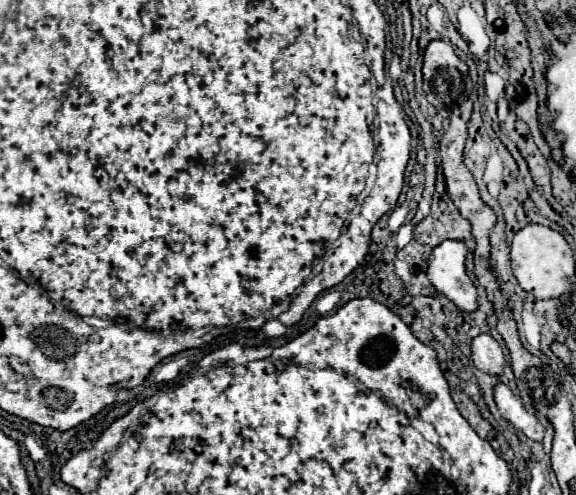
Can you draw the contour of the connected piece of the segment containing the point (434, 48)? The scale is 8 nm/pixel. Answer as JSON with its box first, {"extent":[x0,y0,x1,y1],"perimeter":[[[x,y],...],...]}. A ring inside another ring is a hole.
{"extent":[423,39,467,83],"perimeter":[[[433,39],[425,49],[425,55],[423,55],[423,81],[425,83],[431,83],[433,79],[431,73],[435,71],[435,67],[455,67],[461,73],[465,71],[467,75],[467,65],[455,55],[451,43],[443,39]]]}

